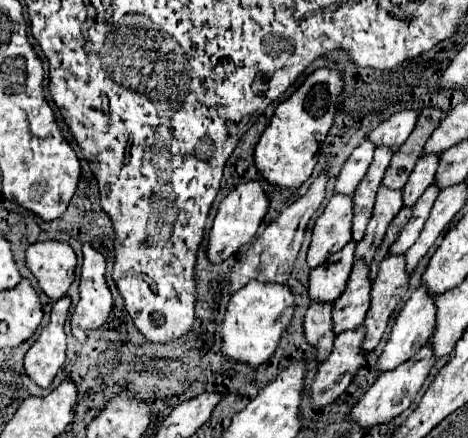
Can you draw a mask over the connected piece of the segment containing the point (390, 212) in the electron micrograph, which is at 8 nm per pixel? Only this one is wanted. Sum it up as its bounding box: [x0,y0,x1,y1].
[356,186,402,264]

